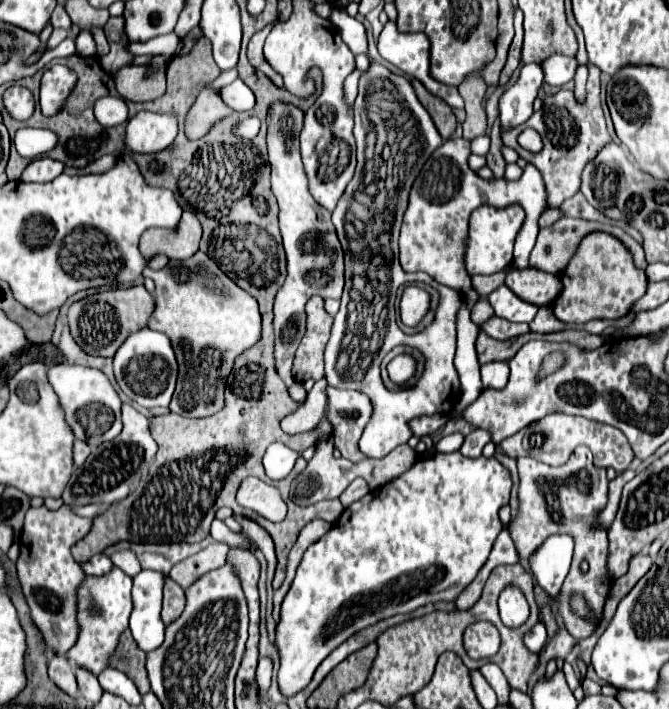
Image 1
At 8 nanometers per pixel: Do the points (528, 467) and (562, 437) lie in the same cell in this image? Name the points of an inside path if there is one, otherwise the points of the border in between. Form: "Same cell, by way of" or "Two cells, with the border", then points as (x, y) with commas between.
Two cells, with the border (517, 459), (532, 457), (550, 466), (562, 466), (562, 464), (565, 464), (570, 459), (570, 456), (578, 446), (584, 445), (593, 452), (594, 461)

